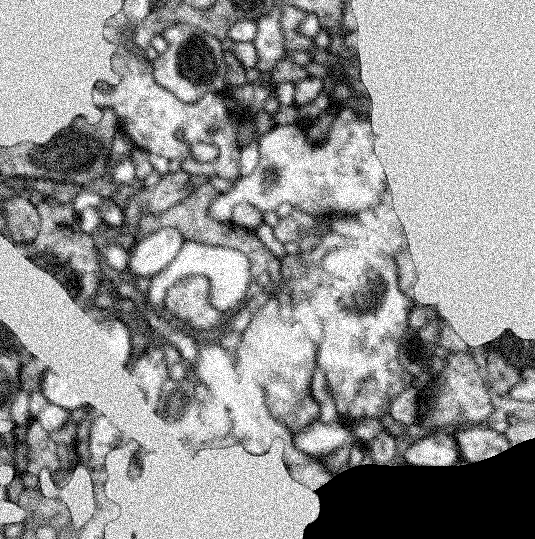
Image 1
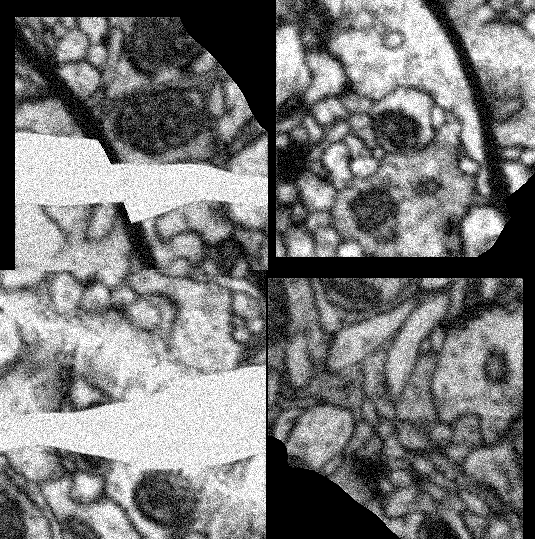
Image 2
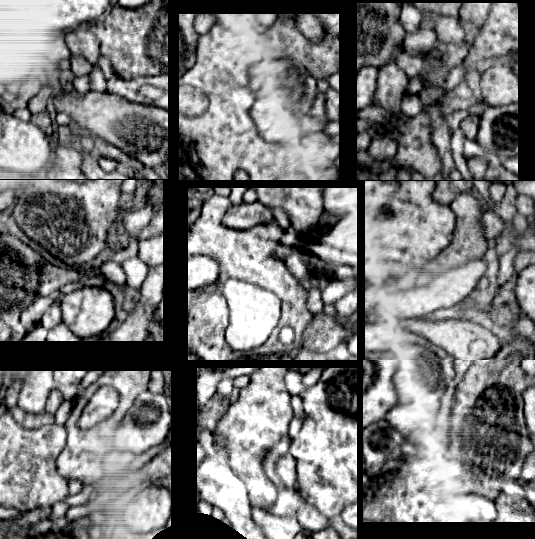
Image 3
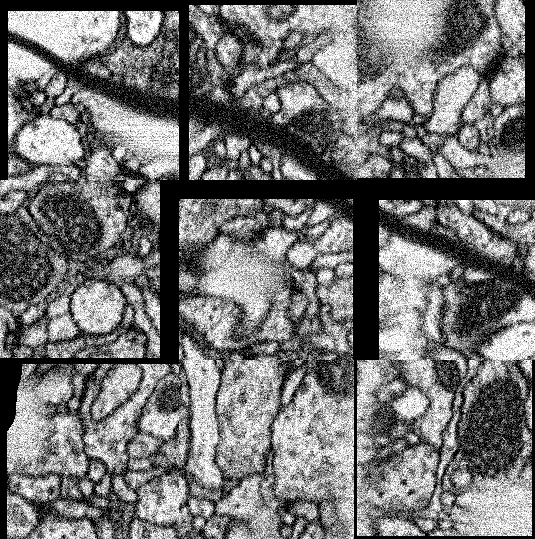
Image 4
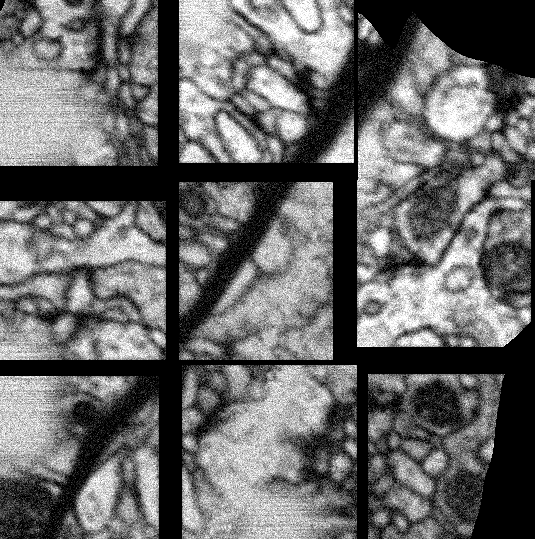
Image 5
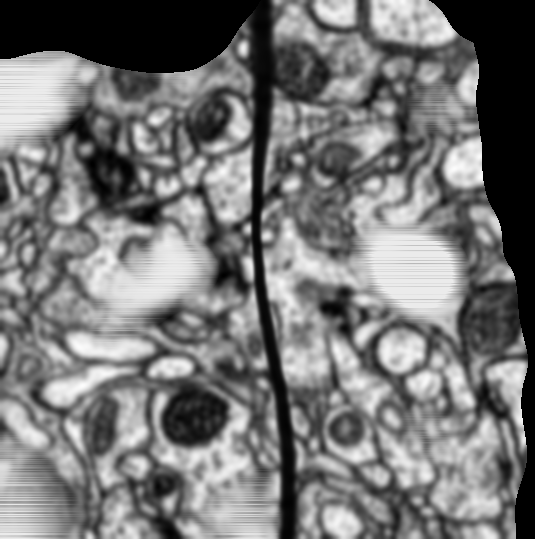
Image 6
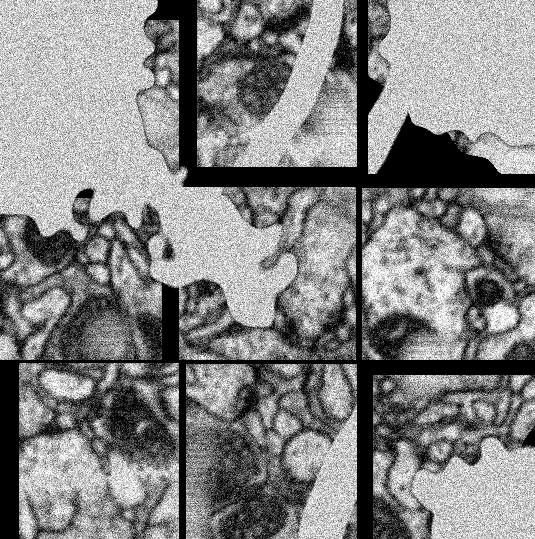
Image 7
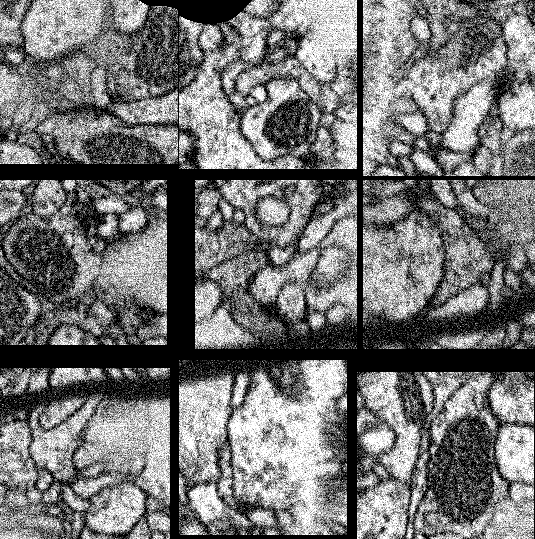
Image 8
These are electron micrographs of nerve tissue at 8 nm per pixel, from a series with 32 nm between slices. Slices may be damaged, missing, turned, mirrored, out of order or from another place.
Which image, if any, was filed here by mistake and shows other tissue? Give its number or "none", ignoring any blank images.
none

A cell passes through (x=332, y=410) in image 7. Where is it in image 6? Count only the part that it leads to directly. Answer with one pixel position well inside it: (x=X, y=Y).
(x=391, y=419)

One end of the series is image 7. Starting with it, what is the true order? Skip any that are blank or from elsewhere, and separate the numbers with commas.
7, 4, 8, 1, 5, 3, 2, 6

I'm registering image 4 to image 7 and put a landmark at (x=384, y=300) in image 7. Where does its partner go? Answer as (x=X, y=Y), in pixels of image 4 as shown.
(x=313, y=400)

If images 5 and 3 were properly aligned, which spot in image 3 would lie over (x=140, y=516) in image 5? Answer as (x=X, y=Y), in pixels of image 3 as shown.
(x=475, y=294)

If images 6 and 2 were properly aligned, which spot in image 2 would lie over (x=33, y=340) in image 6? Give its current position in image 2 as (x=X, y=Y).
(x=368, y=395)

